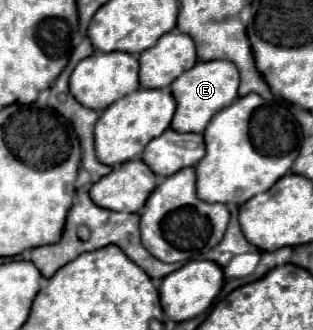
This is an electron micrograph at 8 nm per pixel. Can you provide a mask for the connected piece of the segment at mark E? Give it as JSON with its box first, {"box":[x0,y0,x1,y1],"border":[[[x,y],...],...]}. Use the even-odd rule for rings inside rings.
{"box":[171,61,239,133],"border":[[[197,61],[195,67],[185,71],[171,83],[171,93],[177,101],[171,129],[181,133],[203,133],[209,119],[235,101],[237,87],[239,71],[231,61]]]}

